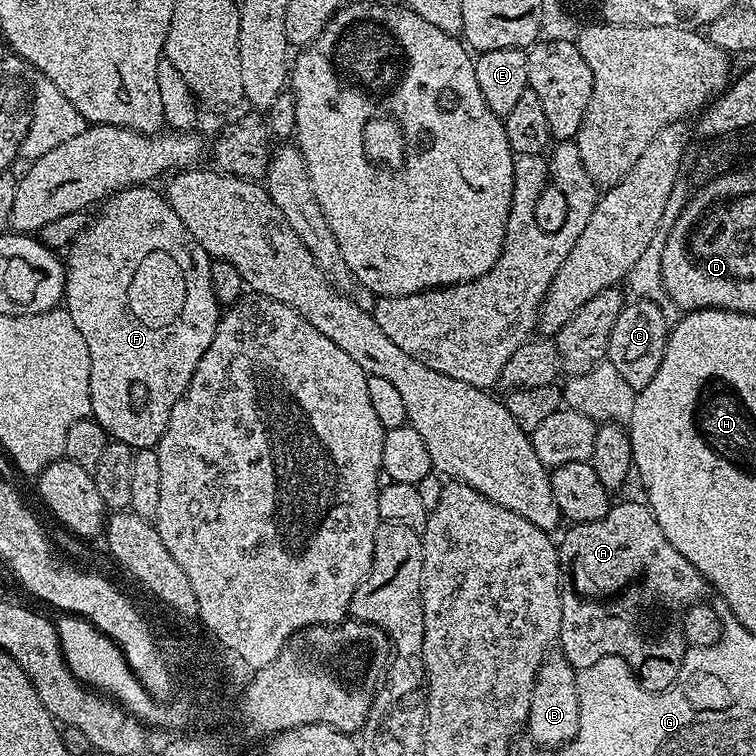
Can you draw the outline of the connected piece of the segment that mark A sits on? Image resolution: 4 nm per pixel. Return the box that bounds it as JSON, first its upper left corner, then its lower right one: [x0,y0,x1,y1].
[558,500,706,692]

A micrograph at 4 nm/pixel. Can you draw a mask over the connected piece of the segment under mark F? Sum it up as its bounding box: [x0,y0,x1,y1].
[64,186,222,450]

